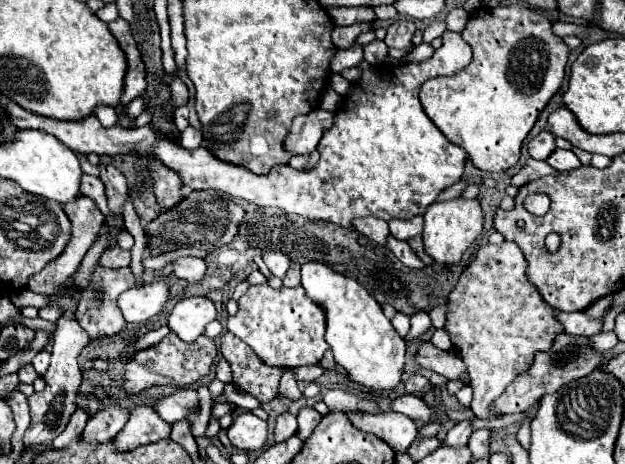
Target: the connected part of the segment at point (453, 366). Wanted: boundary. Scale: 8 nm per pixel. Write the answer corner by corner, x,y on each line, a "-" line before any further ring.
421,342
421,344
417,346
415,360
417,360
417,364
419,364
421,368
435,370
437,374
445,376
447,380
465,378
465,380
469,382
465,364
463,364
459,358
455,358
451,352
443,352
443,350
435,348
435,346
429,344
429,342

